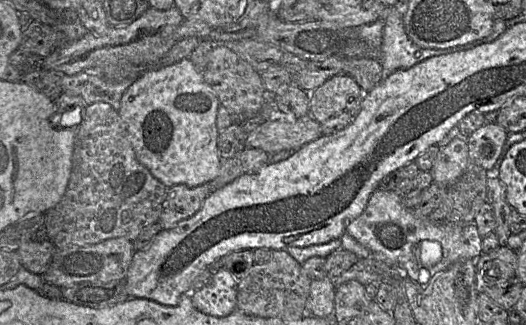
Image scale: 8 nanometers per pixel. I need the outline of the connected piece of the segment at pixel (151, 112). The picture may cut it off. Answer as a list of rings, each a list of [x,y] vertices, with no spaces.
[[[189,58],[168,66],[152,66],[152,69],[133,81],[121,98],[118,113],[135,155],[138,161],[166,188],[179,184],[189,187],[208,184],[218,176],[221,168],[221,158],[217,147],[219,130],[216,125],[220,102],[205,82],[202,72]]]

